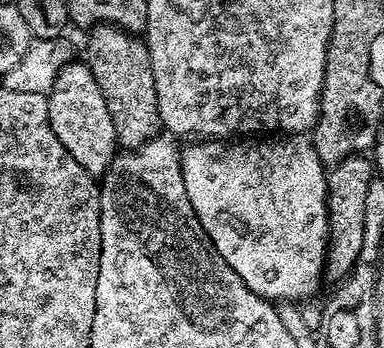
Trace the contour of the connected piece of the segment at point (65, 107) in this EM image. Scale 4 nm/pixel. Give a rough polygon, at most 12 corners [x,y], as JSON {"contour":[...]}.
{"contour":[[86,62],[47,95],[57,141],[92,177],[117,154],[105,97]]}

